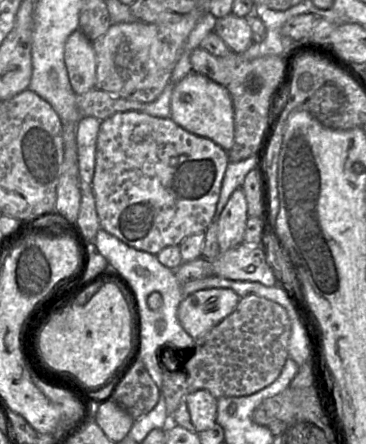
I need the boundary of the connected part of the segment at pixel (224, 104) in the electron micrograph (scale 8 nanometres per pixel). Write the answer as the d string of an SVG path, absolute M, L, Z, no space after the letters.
M192 71L174 87L171 97L172 120L189 131L208 138L223 148L231 150L234 144L234 108L228 90L204 75Z

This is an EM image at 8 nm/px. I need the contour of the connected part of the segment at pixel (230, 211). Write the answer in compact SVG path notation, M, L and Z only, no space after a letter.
M238 188L217 219L220 253L245 243L244 233L248 218L246 197L244 191Z

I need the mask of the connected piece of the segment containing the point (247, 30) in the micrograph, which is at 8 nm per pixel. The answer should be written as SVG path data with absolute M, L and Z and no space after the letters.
M232 13L217 19L214 32L236 54L243 53L253 44L251 27L247 19Z

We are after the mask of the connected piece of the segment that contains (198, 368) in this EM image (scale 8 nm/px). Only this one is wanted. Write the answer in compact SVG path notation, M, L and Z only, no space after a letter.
M256 295L241 298L235 310L203 337L196 339L193 355L184 362L173 363L164 368L163 392L166 411L173 423L173 414L182 399L197 390L207 390L215 398L242 397L254 394L272 384L280 375L288 359L291 321L287 311L278 303Z

